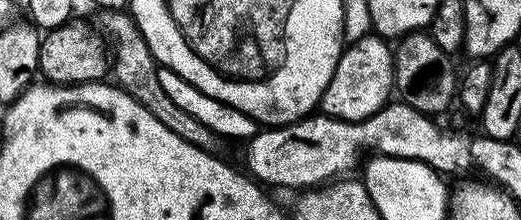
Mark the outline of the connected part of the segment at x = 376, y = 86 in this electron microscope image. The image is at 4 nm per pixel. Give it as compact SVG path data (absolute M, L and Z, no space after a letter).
M365 34L361 39L348 43L339 53L339 61L333 70L333 78L329 78L329 86L325 86L321 101L322 115L345 123L357 123L377 114L392 99L395 82L395 61L392 47L377 34Z

